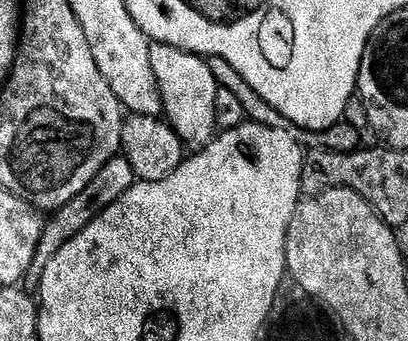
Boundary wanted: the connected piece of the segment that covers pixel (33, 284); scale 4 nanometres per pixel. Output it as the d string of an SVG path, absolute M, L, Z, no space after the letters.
M118 155L107 163L103 163L99 175L95 175L95 179L91 179L91 183L87 183L87 187L83 187L83 191L79 191L79 195L75 195L75 199L71 199L71 203L56 210L52 214L53 222L50 225L48 222L42 228L37 254L27 274L27 282L29 281L30 285L28 288L33 291L40 290L43 271L47 271L47 263L51 263L51 259L55 255L59 255L59 251L63 251L63 247L67 247L67 243L71 243L71 239L75 239L75 235L79 235L79 231L87 228L100 213L107 211L107 207L111 207L111 203L123 199L123 195L127 195L127 191L131 191L131 187L137 182L135 171L125 156Z

